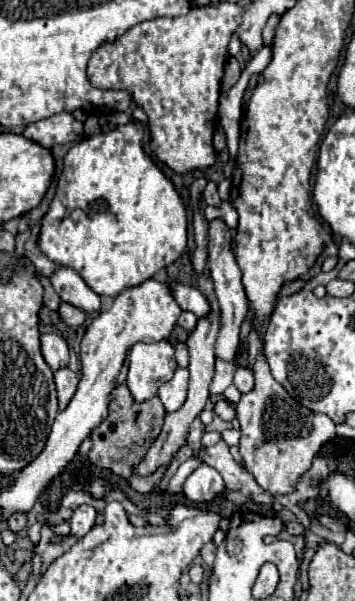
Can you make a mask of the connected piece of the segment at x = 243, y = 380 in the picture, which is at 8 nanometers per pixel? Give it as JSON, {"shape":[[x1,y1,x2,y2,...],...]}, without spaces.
{"shape":[[237,367,233,385,235,385,241,393,251,391,251,389,253,389,253,373,251,373,251,369,249,369,249,367]]}

